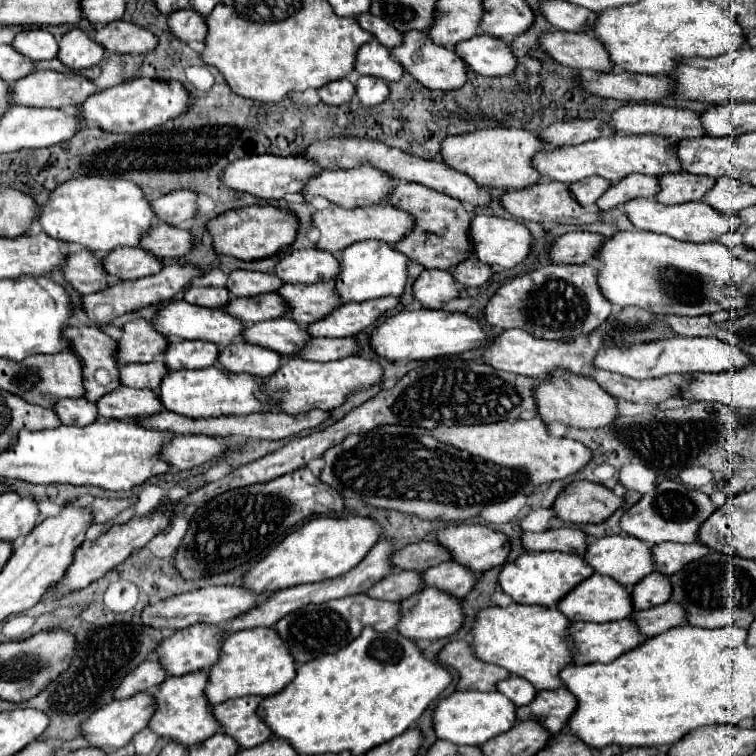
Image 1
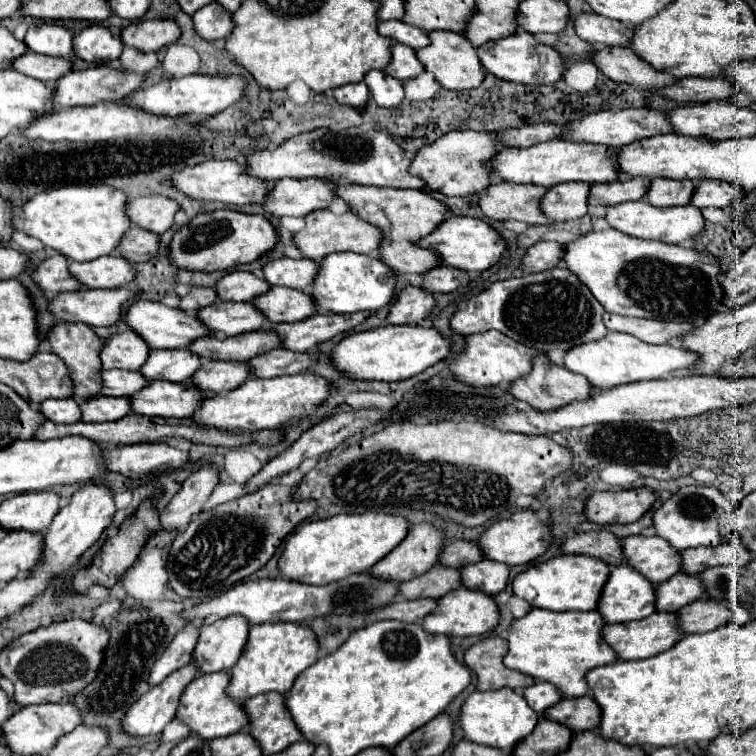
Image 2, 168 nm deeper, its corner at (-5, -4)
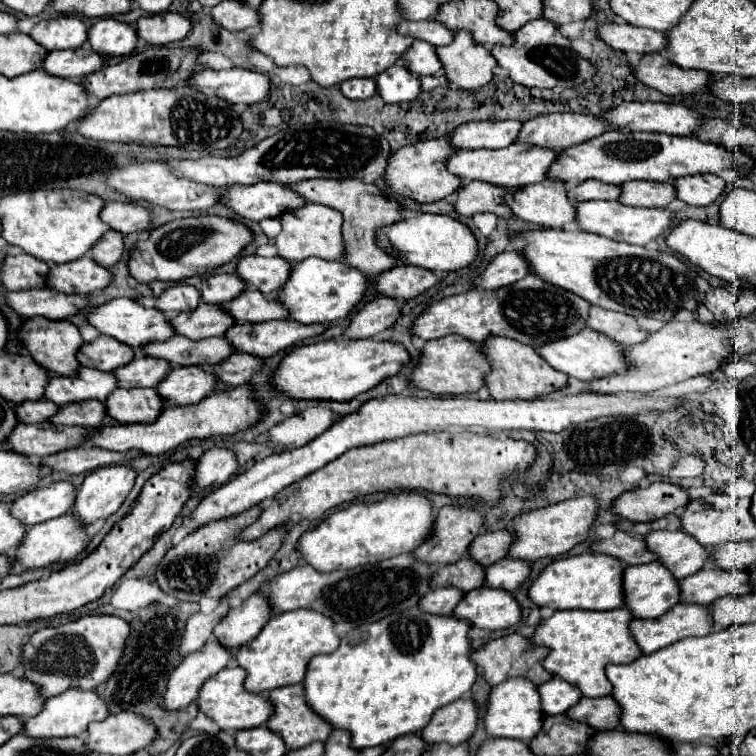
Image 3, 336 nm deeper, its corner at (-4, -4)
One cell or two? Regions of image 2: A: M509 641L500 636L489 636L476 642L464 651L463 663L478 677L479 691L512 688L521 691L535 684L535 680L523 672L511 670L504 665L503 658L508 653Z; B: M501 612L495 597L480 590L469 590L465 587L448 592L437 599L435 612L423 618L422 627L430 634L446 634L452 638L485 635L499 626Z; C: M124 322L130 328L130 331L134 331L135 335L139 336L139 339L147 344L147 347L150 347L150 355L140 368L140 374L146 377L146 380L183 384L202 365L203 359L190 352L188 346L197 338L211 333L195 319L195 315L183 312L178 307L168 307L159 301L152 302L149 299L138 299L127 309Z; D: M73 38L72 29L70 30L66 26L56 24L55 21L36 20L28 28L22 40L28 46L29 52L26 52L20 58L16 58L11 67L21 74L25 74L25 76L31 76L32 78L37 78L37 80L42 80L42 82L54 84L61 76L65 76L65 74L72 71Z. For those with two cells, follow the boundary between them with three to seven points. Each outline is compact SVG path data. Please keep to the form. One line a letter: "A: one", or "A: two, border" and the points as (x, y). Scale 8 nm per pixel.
A: one
B: one
C: two, border (187, 348), (180, 347), (151, 351)
D: two, border (29, 51), (50, 55), (71, 57)

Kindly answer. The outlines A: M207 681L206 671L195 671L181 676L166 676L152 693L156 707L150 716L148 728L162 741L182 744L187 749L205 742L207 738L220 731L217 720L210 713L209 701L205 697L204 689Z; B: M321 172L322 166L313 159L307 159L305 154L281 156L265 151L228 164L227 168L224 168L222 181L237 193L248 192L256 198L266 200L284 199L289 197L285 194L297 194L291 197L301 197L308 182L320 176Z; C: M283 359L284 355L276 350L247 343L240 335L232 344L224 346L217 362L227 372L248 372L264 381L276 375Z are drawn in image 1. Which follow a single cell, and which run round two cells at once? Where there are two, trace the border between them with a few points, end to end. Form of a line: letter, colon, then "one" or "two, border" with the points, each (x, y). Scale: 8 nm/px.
A: one
B: one
C: one

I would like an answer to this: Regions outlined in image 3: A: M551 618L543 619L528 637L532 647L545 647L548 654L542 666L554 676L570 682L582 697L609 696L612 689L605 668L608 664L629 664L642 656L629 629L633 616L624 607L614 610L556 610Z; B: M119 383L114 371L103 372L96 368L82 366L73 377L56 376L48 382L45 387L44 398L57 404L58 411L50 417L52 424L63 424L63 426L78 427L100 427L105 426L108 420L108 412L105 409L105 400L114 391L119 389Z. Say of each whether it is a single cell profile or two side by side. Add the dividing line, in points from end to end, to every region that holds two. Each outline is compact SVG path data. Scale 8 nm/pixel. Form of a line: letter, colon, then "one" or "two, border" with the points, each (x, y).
A: one
B: two, border (104, 403), (96, 399), (87, 399), (85, 401), (69, 402), (58, 407)

